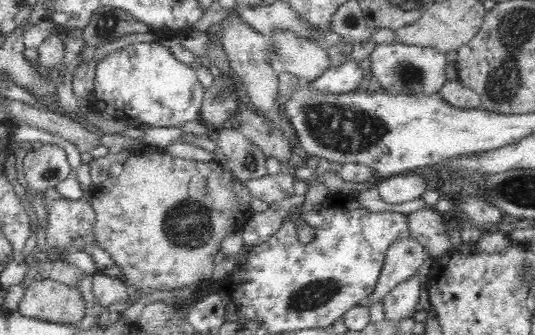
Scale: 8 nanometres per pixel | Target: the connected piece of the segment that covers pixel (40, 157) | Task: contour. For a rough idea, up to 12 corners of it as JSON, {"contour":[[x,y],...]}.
{"contour":[[53,143],[23,158],[25,197],[47,199],[70,172],[66,150]]}

